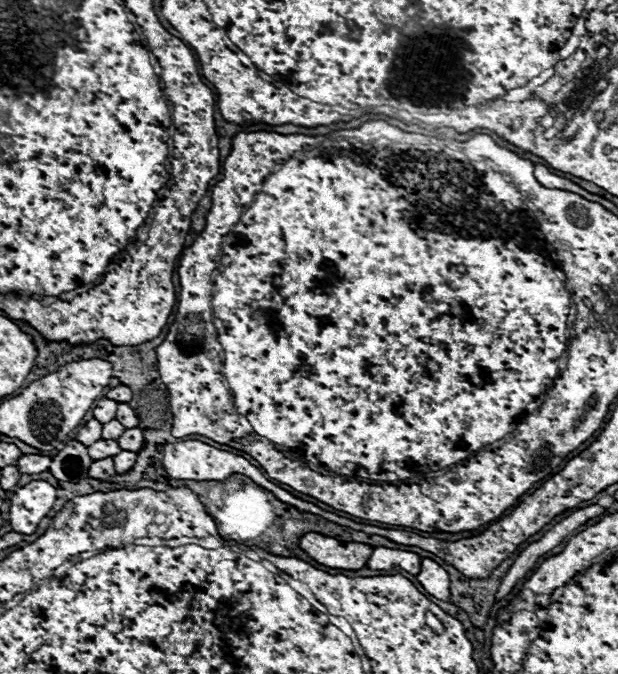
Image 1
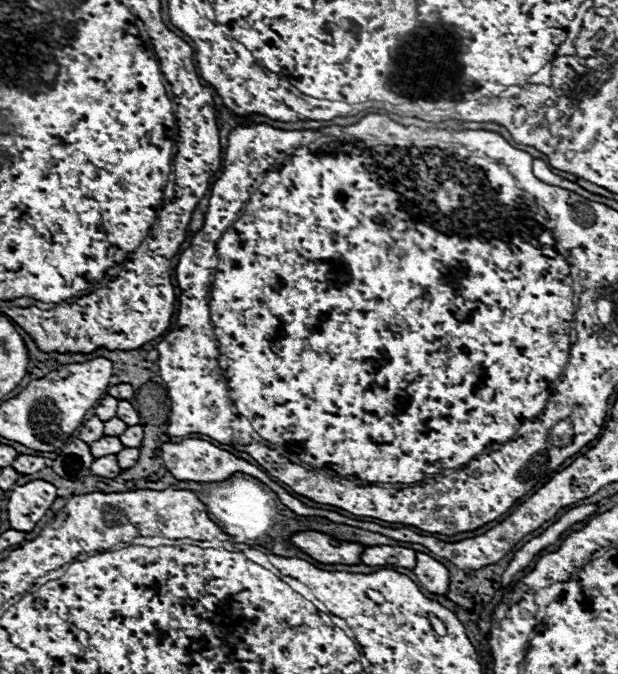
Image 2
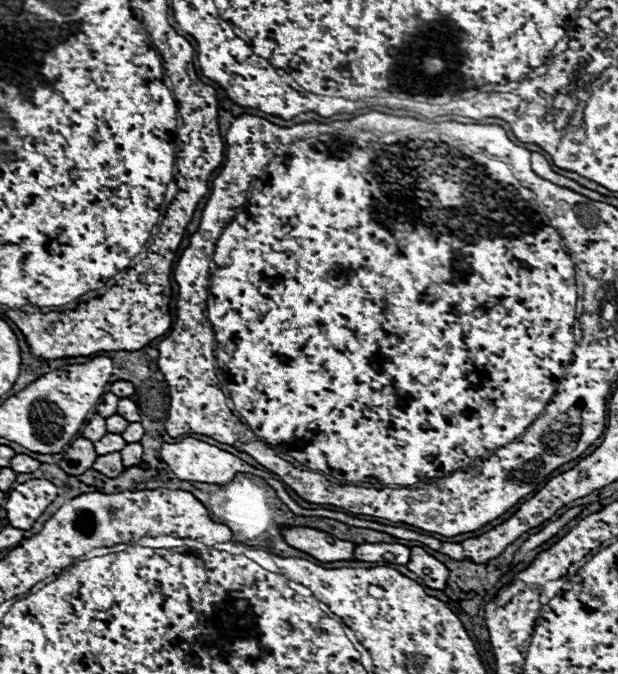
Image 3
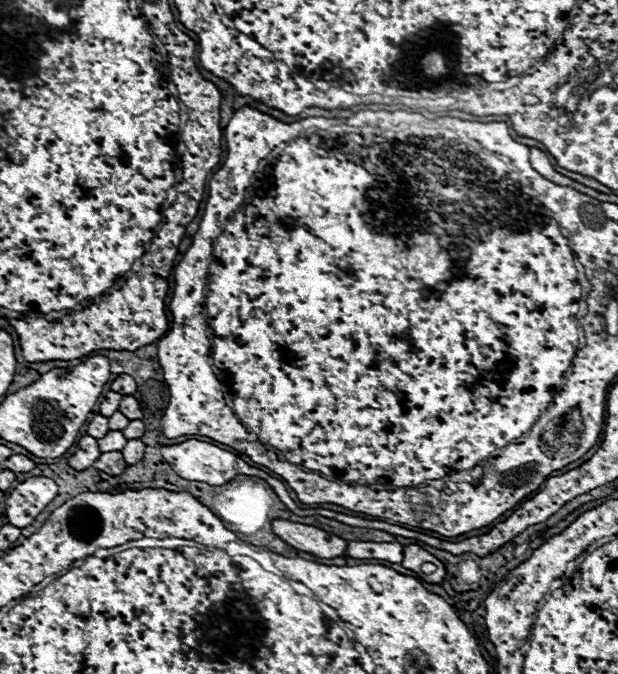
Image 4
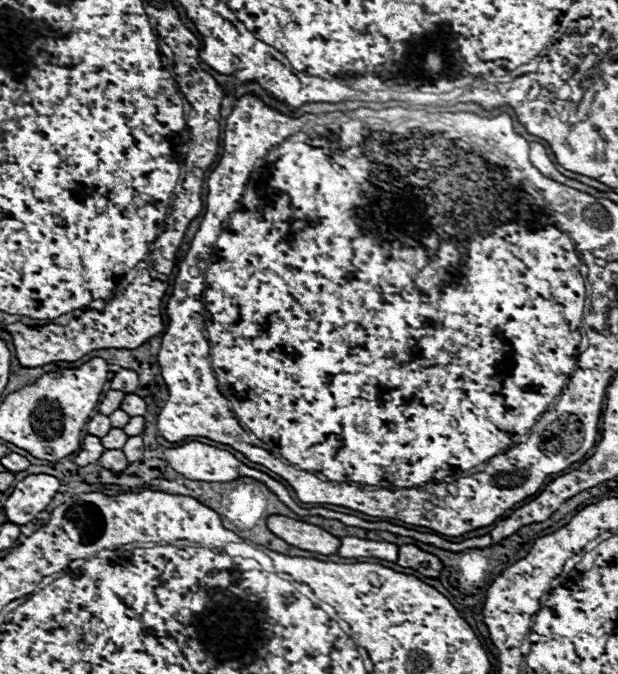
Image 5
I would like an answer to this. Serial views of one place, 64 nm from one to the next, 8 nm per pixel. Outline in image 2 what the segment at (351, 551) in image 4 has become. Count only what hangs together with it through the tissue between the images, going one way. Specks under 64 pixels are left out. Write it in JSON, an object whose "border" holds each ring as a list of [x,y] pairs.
{"border":[[[364,546],[362,562],[370,566],[402,566],[412,570],[416,564],[416,554],[402,546]]]}

